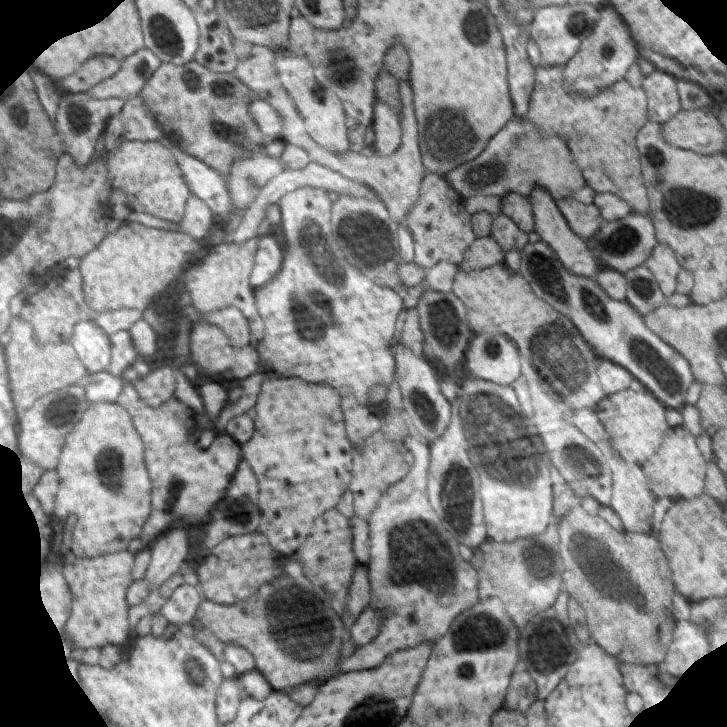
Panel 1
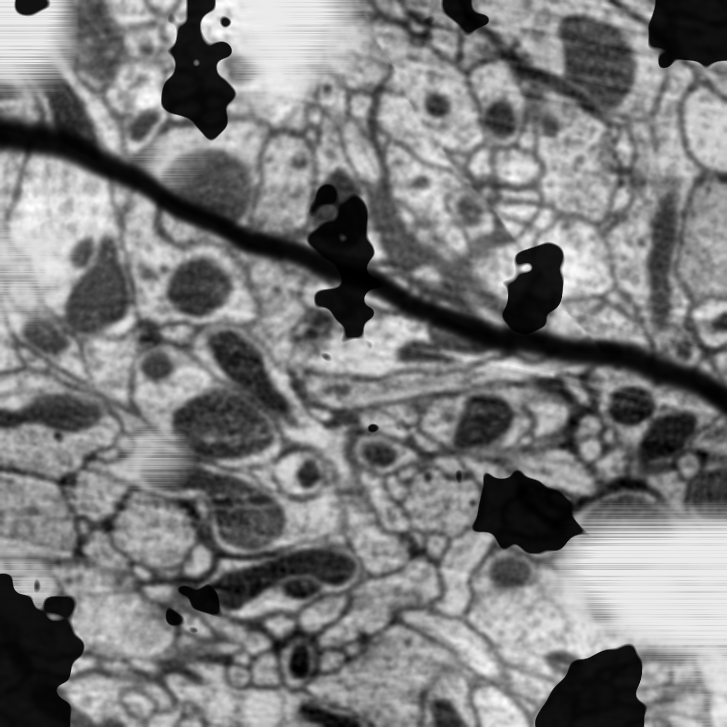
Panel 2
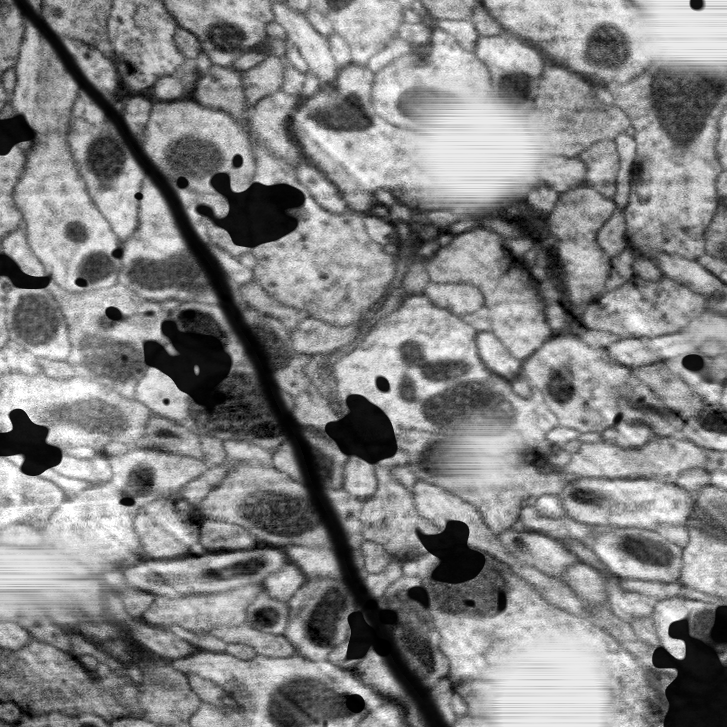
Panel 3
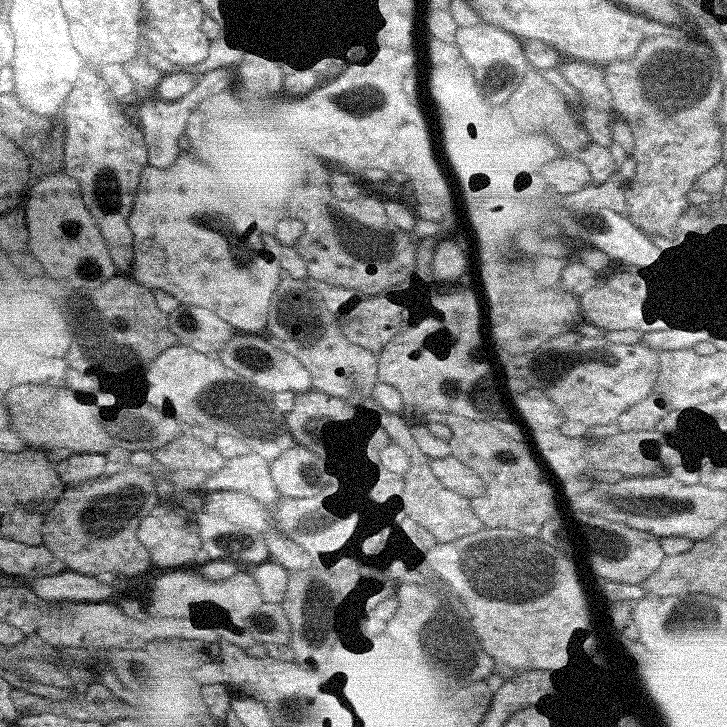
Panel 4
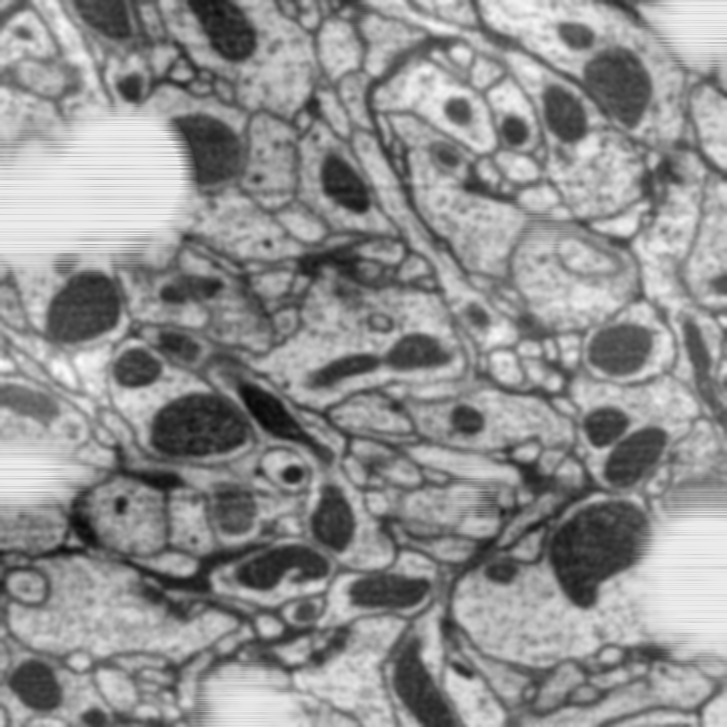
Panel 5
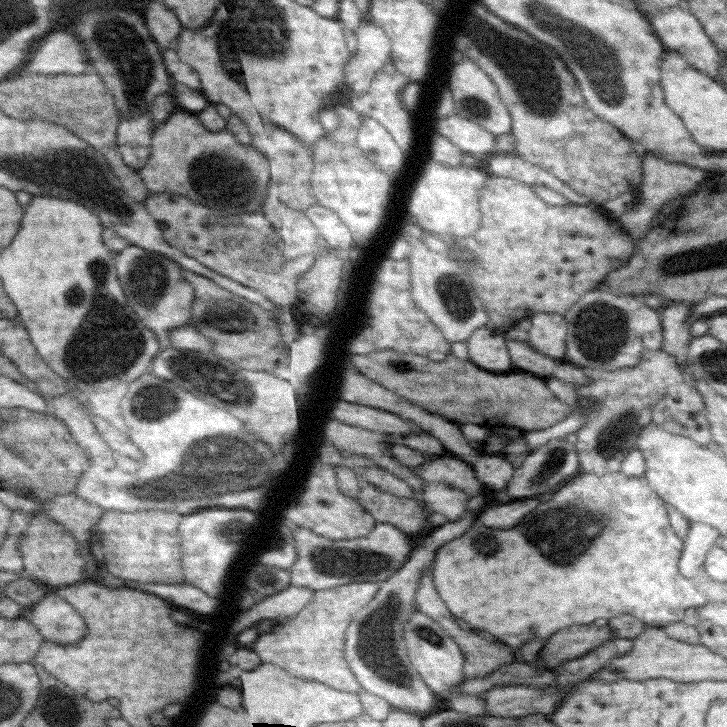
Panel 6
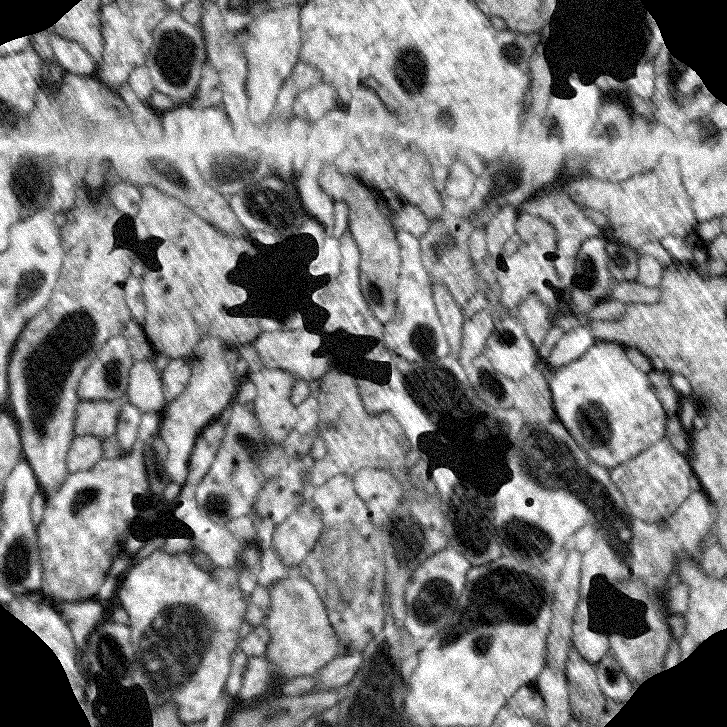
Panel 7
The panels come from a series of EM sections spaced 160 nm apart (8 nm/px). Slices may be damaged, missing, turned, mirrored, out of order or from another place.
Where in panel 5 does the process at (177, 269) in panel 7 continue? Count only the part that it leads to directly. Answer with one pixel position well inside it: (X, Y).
(556, 301)

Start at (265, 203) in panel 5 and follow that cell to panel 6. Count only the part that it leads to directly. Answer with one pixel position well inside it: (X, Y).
(284, 168)

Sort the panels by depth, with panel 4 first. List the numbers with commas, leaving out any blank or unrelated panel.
4, 3, 1, 2, 5, 6, 7

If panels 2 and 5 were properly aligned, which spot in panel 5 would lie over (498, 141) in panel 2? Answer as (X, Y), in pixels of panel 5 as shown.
(516, 140)

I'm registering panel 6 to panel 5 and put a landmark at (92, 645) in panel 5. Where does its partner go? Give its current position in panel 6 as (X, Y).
(120, 675)

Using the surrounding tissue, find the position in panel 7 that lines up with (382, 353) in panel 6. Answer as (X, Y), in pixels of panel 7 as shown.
(371, 297)

